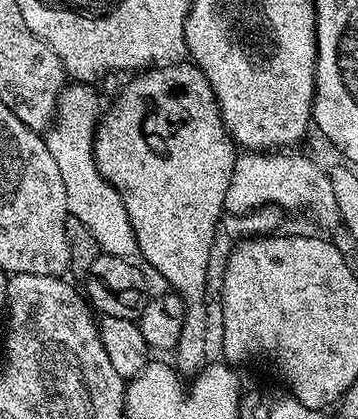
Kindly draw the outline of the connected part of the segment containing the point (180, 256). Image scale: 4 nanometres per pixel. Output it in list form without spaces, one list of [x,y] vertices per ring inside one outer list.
[[[179,60],[169,64],[158,64],[153,68],[146,68],[141,72],[135,73],[131,78],[134,79],[119,92],[118,99],[110,106],[110,111],[107,109],[101,115],[101,121],[94,136],[94,156],[98,170],[104,176],[104,180],[108,180],[108,184],[112,184],[112,188],[116,188],[116,192],[120,192],[120,200],[124,200],[124,208],[128,212],[128,220],[132,224],[132,232],[136,236],[136,244],[142,253],[142,262],[145,265],[156,268],[156,272],[160,272],[160,276],[164,276],[167,287],[173,293],[179,294],[183,302],[186,303],[184,328],[180,328],[180,340],[173,348],[172,357],[174,357],[174,360],[172,359],[172,362],[178,374],[194,376],[208,362],[208,358],[206,358],[206,341],[210,338],[210,314],[206,311],[206,306],[202,301],[206,298],[206,281],[210,278],[210,253],[214,250],[214,237],[219,237],[220,223],[228,206],[226,197],[228,196],[228,184],[232,180],[232,168],[234,167],[236,157],[236,142],[235,139],[230,137],[224,120],[220,116],[220,108],[218,107],[216,96],[212,92],[212,84],[208,84],[204,72],[200,72],[200,68],[195,66],[193,62]]]

